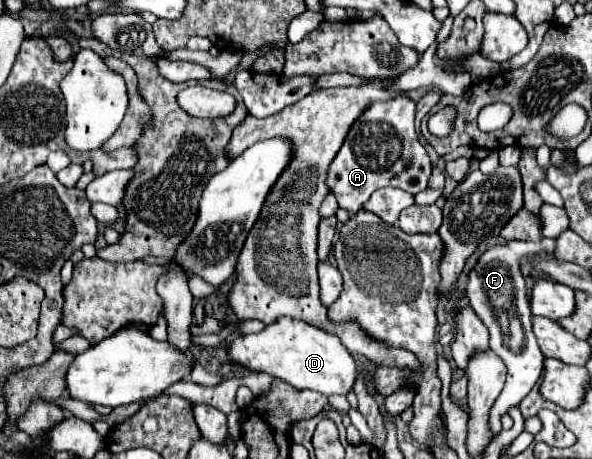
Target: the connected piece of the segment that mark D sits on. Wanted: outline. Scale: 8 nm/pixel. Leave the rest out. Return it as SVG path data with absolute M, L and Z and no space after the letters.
M291 316L277 318L257 334L237 336L227 350L227 356L231 362L251 372L265 372L291 384L297 390L315 390L325 396L347 394L353 388L357 376L351 354L335 334L323 332L321 328Z

